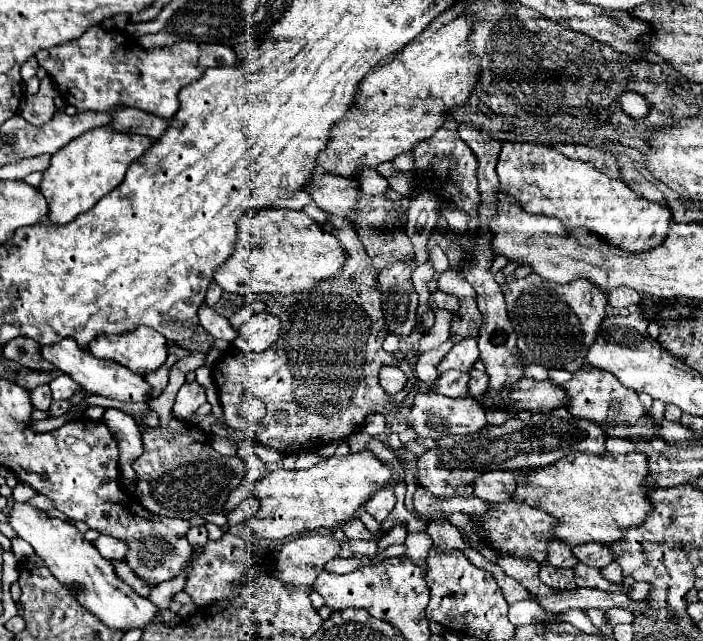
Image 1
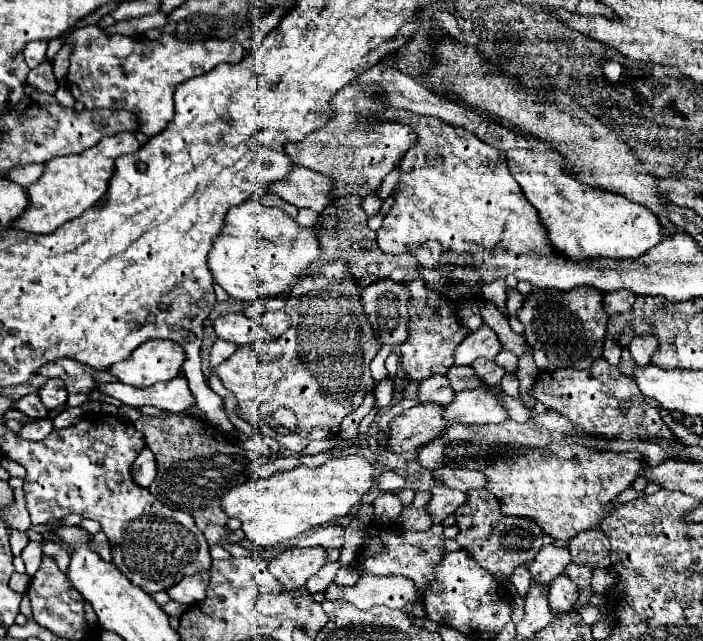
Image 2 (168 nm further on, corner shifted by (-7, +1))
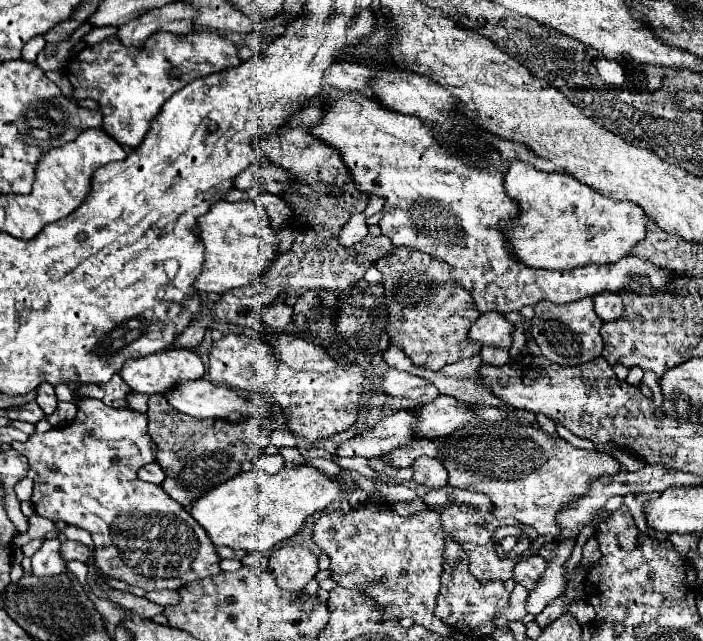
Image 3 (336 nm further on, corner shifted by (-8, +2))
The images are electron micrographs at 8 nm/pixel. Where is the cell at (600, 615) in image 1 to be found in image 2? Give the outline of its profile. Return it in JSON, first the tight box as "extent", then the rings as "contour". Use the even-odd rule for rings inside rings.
{"extent":[548,574,578,614],"contour":[[[560,574],[554,582],[550,582],[548,604],[550,604],[550,610],[554,614],[570,612],[576,602],[578,602],[578,588],[568,576]]]}

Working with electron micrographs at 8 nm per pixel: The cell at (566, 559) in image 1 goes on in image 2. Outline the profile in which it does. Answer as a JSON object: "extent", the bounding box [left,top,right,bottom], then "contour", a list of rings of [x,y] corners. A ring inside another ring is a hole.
{"extent":[528,544,570,584],"contour":[[[552,544],[544,546],[536,558],[530,562],[528,570],[534,582],[538,584],[548,584],[552,582],[556,576],[560,576],[564,572],[564,568],[570,564],[570,552],[564,548],[556,548]]]}

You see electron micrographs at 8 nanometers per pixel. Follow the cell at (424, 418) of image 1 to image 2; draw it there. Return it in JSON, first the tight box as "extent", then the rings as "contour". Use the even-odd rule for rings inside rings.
{"extent":[386,404,448,454],"contour":[[[418,404],[390,422],[386,450],[396,454],[416,452],[420,446],[440,436],[446,426],[448,424],[442,422],[442,406]]]}

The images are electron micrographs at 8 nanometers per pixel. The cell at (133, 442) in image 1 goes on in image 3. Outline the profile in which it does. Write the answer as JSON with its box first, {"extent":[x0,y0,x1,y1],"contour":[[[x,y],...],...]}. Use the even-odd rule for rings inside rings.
{"extent":[139,461,163,485],"contour":[[[153,461],[153,463],[149,463],[149,465],[145,465],[143,469],[139,469],[139,479],[143,479],[143,481],[149,481],[149,483],[155,483],[155,485],[161,485],[161,481],[163,481],[163,469],[161,469],[161,465],[157,463],[157,461]]]}

